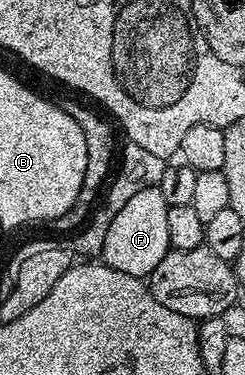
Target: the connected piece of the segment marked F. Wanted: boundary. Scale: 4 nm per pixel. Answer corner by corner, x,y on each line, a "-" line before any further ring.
158,187
141,190
141,194
133,194
125,207
117,213
117,218
109,222
109,234
105,234
102,263
113,270
121,270
121,274
129,274
140,278
150,277
152,270
165,258
171,248
169,242
168,204

